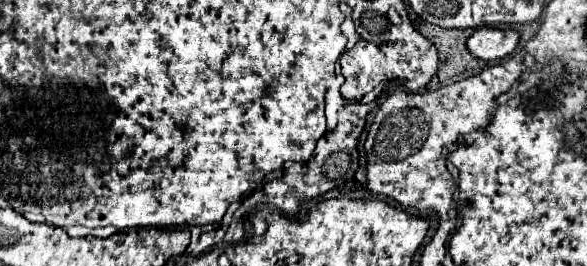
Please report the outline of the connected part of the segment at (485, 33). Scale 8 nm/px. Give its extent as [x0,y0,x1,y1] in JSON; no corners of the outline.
[469,27,519,61]

